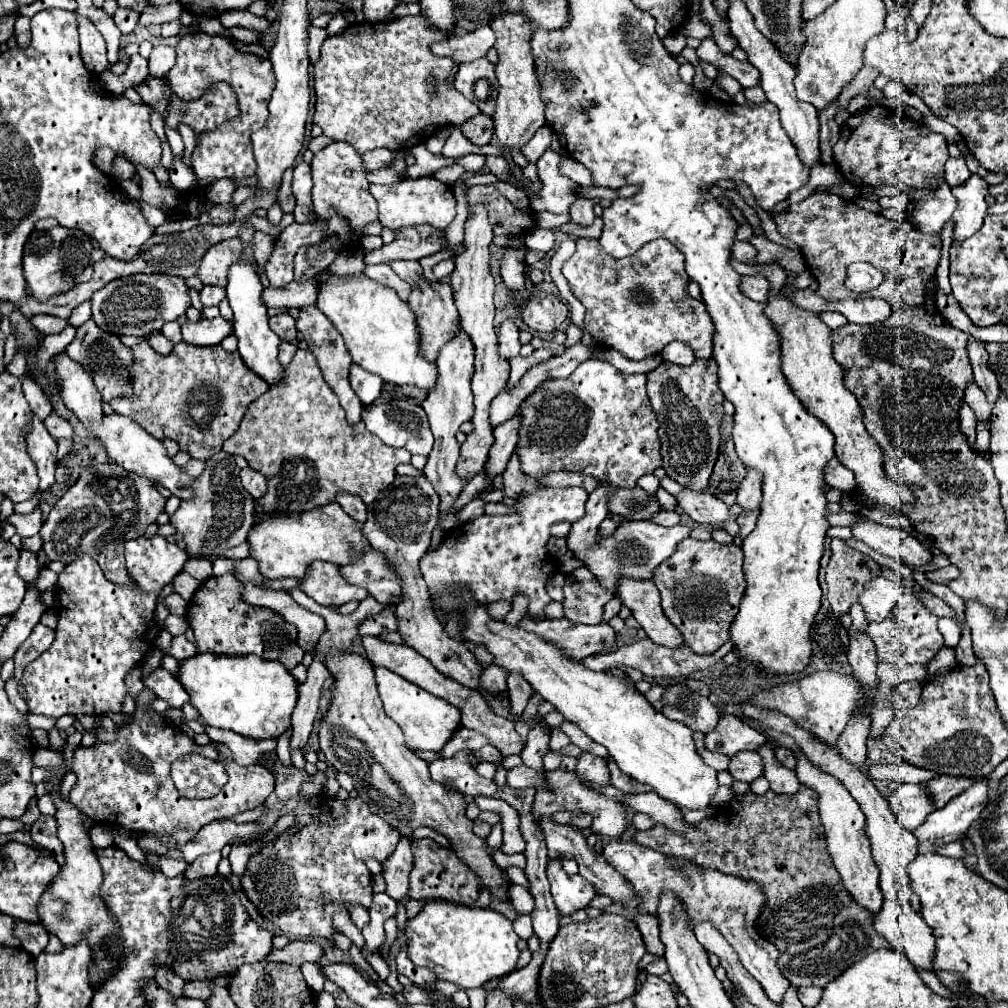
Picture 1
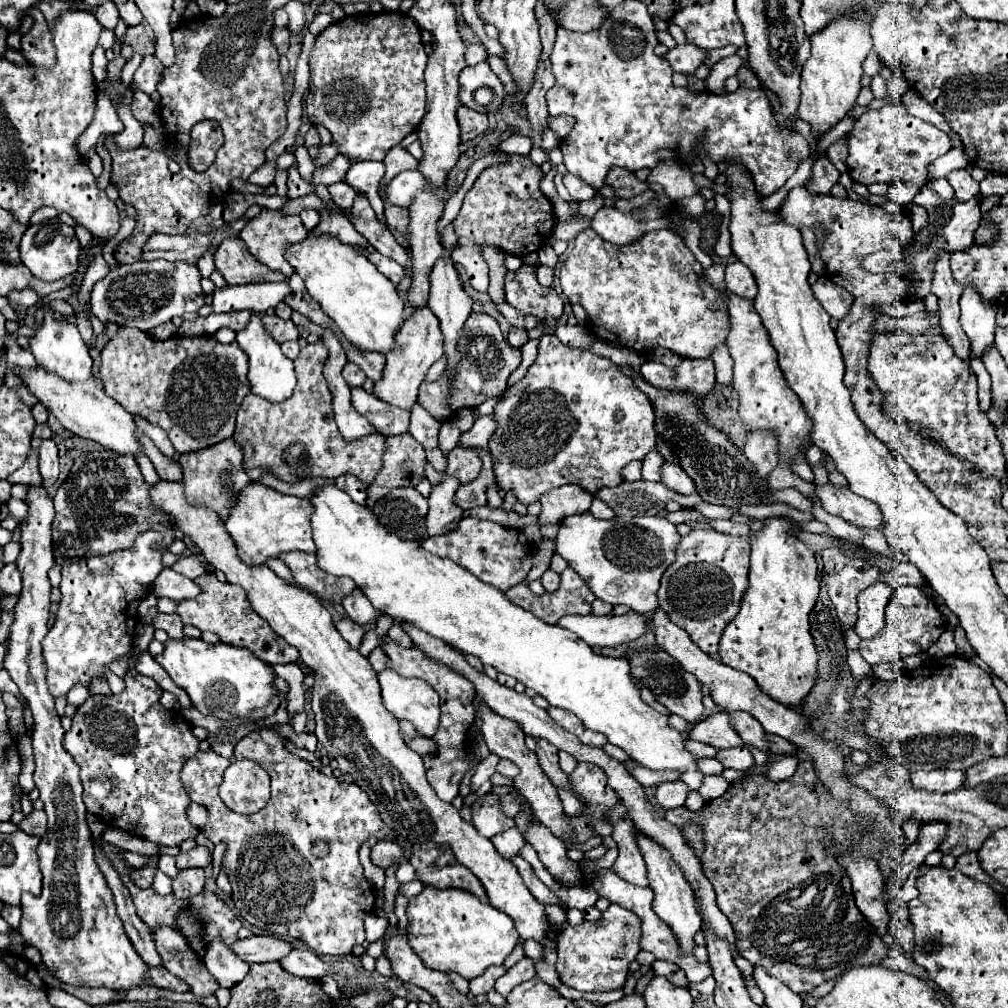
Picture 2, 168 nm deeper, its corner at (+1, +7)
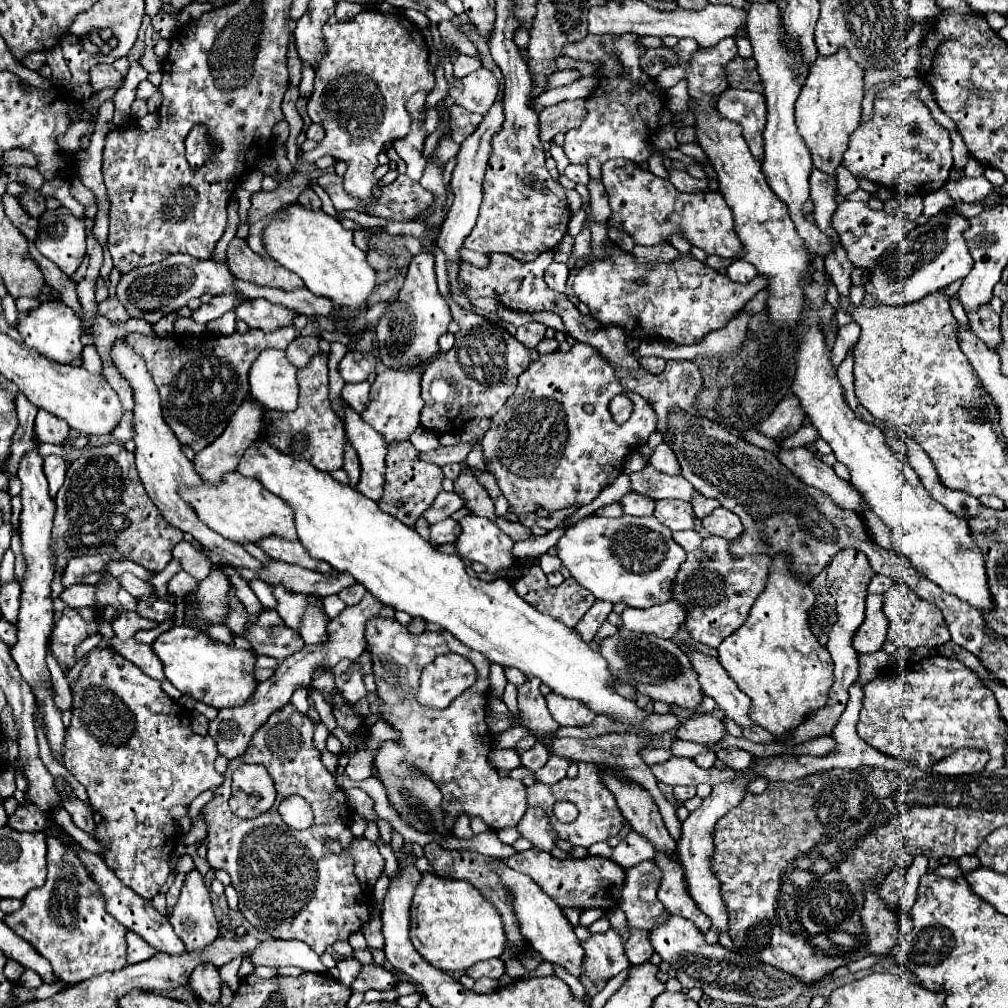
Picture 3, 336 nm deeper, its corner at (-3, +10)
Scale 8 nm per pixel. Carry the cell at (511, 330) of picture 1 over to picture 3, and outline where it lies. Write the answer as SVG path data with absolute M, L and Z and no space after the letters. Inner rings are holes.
M529 322L521 328L517 328L517 340L527 346L527 348L537 348L537 344L545 338L545 330L547 326L545 324L539 324L539 322Z

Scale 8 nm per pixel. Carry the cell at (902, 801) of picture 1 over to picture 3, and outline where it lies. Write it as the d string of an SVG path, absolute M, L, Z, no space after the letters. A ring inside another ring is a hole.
M963 748L959 752L953 752L951 756L939 760L939 764L933 764L933 770L939 774L947 774L947 776L961 776L961 774L971 774L971 772L983 770L987 760L989 760L987 752Z

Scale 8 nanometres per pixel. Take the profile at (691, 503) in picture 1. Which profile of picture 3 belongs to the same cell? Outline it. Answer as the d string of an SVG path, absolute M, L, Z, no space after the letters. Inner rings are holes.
M659 444L655 448L655 452L651 454L651 460L649 460L651 466L655 466L657 470L665 472L665 474L679 474L679 464L675 460L675 454L671 452L671 448L667 444Z

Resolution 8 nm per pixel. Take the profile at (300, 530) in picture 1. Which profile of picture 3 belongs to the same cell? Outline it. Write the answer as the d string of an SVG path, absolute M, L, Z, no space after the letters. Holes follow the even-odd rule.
M229 472L217 484L201 482L199 486L181 486L179 496L195 508L201 522L211 530L219 532L223 538L233 542L257 542L265 536L281 536L285 540L297 540L295 522L291 510L283 500L265 490L253 478L245 478L239 472Z

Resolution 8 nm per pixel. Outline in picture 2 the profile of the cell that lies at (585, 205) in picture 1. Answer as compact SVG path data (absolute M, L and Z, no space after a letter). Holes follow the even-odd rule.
M567 173L567 175L563 177L563 185L567 187L571 199L577 201L577 203L581 203L581 201L591 201L591 199L597 195L597 191L595 191L593 187L587 187L587 183L583 183L579 177L575 177L575 175L571 175L571 173Z

